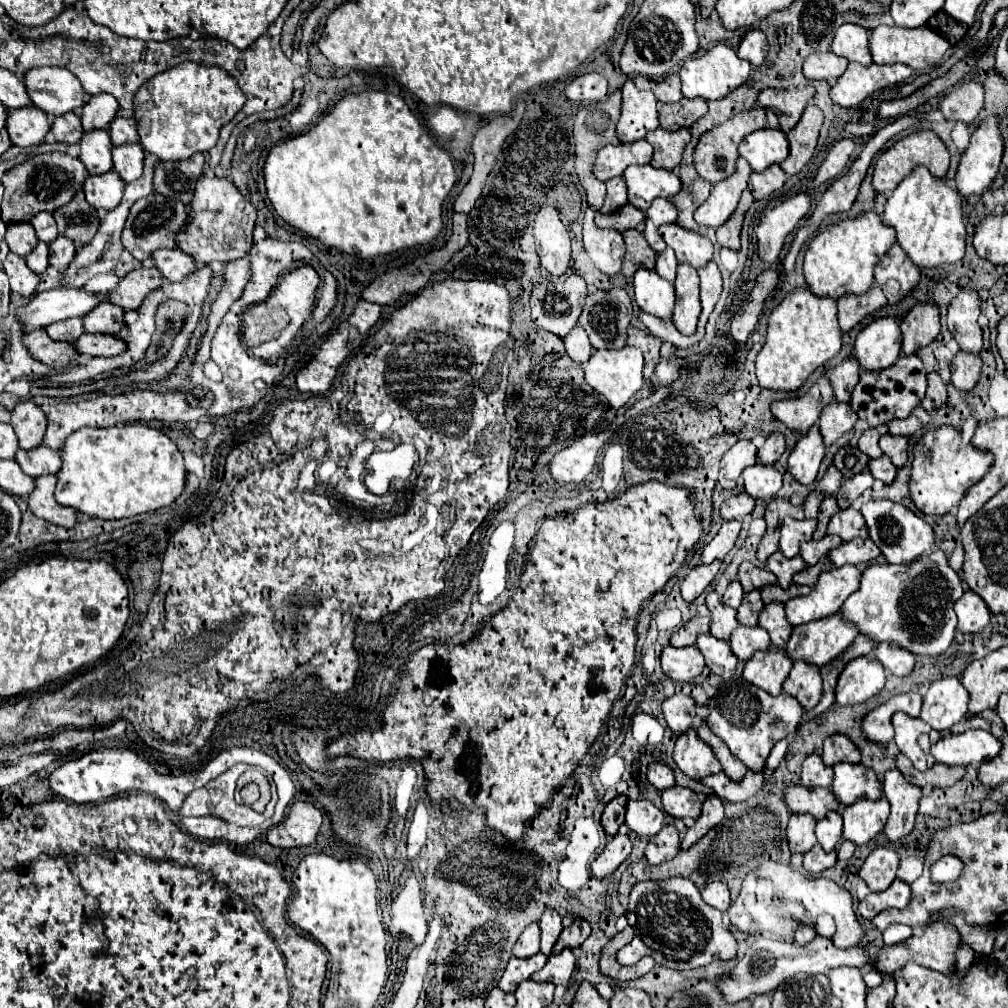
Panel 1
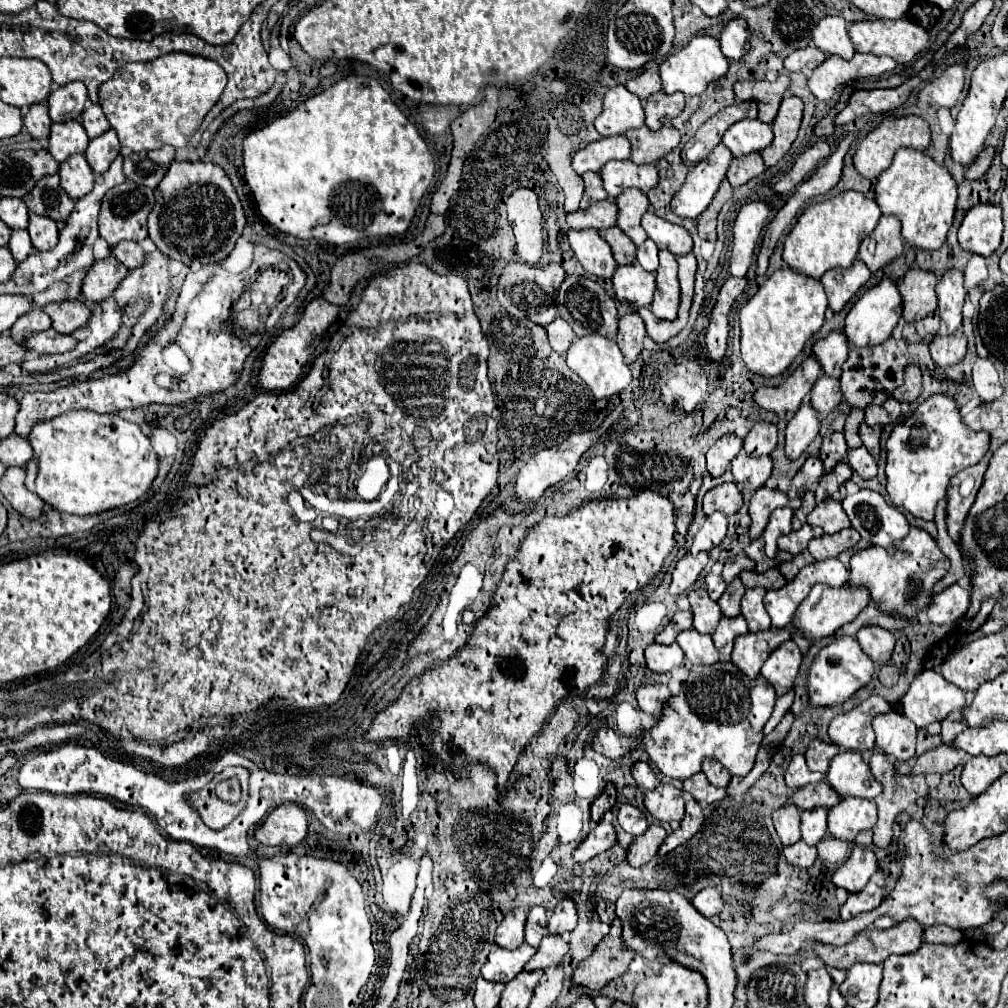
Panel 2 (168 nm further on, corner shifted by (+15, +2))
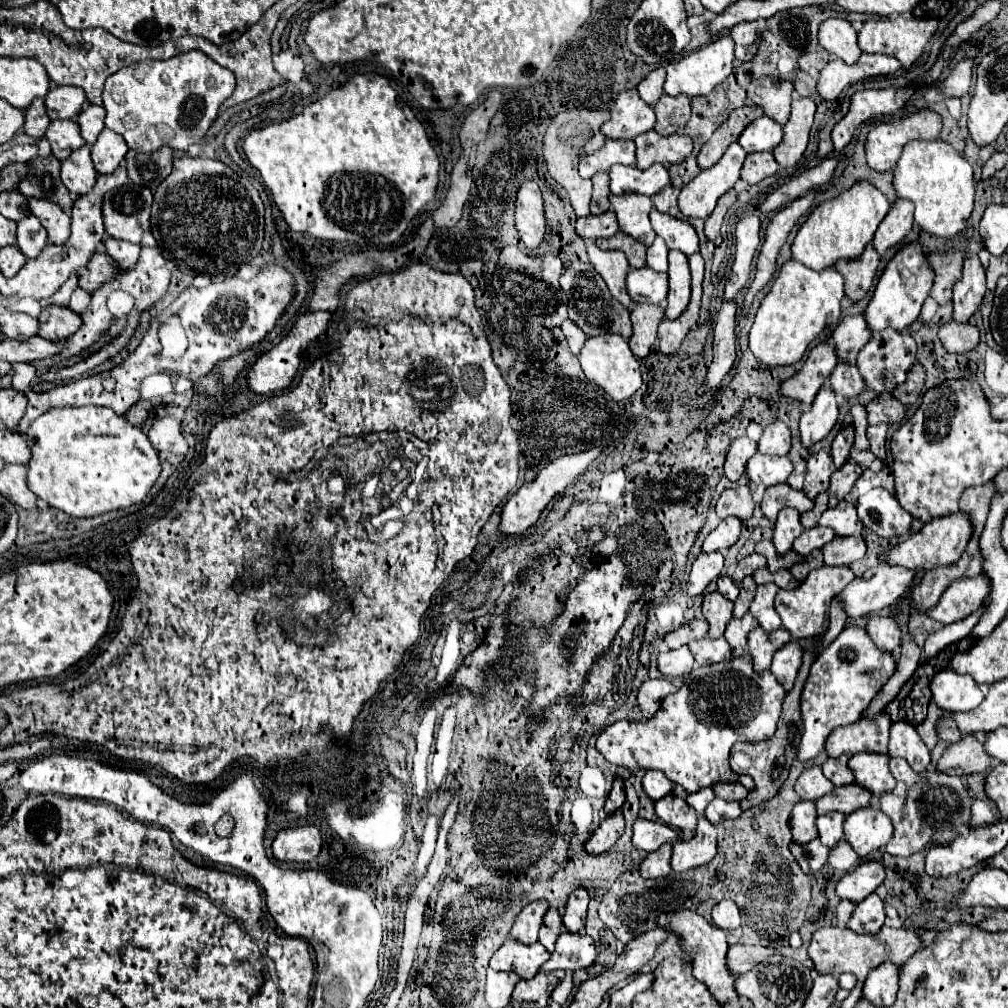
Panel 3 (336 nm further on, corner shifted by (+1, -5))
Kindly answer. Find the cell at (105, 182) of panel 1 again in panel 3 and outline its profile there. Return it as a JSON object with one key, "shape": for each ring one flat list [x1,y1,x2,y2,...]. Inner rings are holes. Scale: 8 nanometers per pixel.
{"shape":[[84,145,82,149,76,149,70,153,66,161,62,161,60,179,74,195,84,195,96,185,96,169,90,159,90,147]]}

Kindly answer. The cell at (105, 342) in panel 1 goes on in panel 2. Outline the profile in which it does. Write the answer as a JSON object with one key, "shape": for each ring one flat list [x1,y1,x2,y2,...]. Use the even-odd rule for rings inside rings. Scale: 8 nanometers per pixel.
{"shape":[[44,330,40,334,32,334,30,338,24,340,24,346,30,352,40,352,40,354,58,354,58,352,68,352,72,346,76,346,76,338,70,334,60,334,56,330]]}

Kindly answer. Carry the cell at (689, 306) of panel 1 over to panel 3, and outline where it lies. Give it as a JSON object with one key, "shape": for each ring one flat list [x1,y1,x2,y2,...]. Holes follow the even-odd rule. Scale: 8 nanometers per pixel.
{"shape":[[670,251,668,261,670,261,668,267,670,289,668,289,666,317,674,319,680,317,680,313,688,307,690,301,690,269,688,269,688,257,678,251]]}

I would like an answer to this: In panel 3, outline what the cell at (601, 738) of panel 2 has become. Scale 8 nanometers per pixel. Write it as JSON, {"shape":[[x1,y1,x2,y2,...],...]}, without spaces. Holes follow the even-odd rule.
{"shape":[[744,653,742,657,730,661,720,661,714,665,692,669,684,685,662,701,658,713,654,713,650,719,644,721,624,719,612,723,598,735,596,749,614,765,624,765,628,769,646,769,646,771,658,769,666,773,670,781,678,783,686,793,696,793,698,789,710,787,714,783,736,783,736,781,750,791,754,789,752,777,734,773,728,763,728,753,736,741,756,743,770,739,774,735,782,711,784,695,786,691,782,689,782,685,778,685,776,677,770,671,756,673,752,667,750,653]]}

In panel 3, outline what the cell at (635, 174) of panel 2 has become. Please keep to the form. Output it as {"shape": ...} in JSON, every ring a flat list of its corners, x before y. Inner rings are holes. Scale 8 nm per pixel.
{"shape":[[654,163,652,167,640,171,636,167,614,165,610,169,610,191,614,195,622,193,640,193,640,195,656,195,664,185,668,185,670,177,664,165]]}

